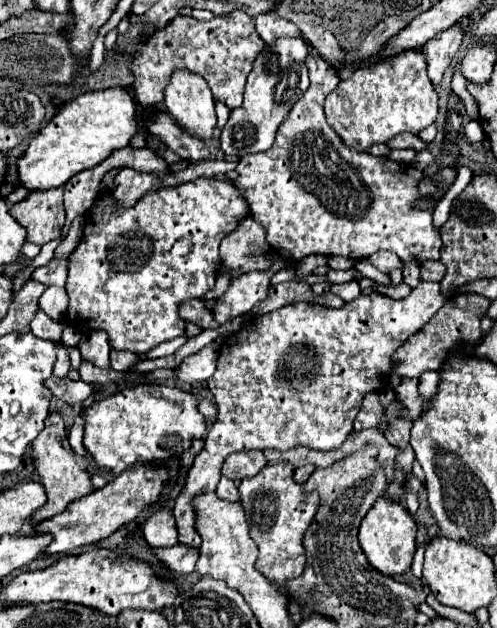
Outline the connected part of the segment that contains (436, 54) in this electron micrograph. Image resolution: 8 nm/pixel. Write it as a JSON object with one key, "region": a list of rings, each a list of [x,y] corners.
{"region":[[[456,25],[456,27],[448,29],[448,31],[442,31],[436,39],[430,39],[420,49],[424,53],[424,57],[426,57],[428,75],[430,75],[434,85],[438,85],[442,81],[444,71],[450,65],[454,53],[458,51],[458,45],[460,45],[462,37],[464,37],[464,33],[460,31],[460,25]]]}

